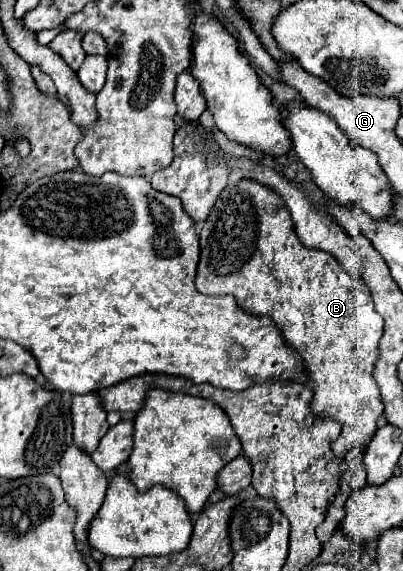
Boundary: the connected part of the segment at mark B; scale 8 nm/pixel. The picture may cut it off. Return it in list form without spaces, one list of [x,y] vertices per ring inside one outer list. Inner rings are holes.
[[[242,179],[230,183],[222,191],[210,211],[210,217],[202,223],[200,263],[194,283],[198,291],[206,295],[232,295],[236,297],[238,307],[248,315],[268,317],[276,323],[284,341],[300,355],[304,373],[314,383],[310,413],[324,419],[330,417],[342,425],[338,439],[332,441],[332,453],[336,457],[344,457],[350,449],[358,447],[360,455],[364,455],[368,441],[378,429],[376,419],[384,411],[380,391],[372,379],[374,363],[378,359],[376,345],[382,337],[382,317],[374,311],[364,279],[344,273],[336,257],[330,253],[304,247],[294,233],[290,211],[282,197],[260,183]]]

